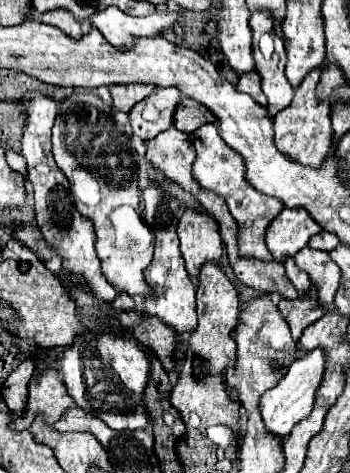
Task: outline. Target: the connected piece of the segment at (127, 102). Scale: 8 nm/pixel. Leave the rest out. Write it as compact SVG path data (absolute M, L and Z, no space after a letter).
M112 84L108 88L112 94L112 108L116 112L130 112L138 100L144 100L154 92L154 86L150 84Z

